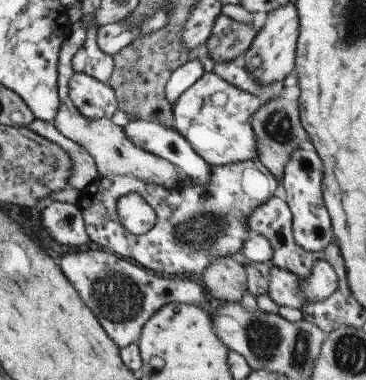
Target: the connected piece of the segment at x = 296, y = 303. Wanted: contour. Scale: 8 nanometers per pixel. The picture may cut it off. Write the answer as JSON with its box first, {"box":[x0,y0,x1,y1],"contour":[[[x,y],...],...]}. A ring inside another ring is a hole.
{"box":[267,260,337,310],"contour":[[[317,260],[306,278],[284,268],[271,266],[267,294],[279,306],[301,310],[310,301],[327,300],[337,287],[335,269],[326,260]]]}

